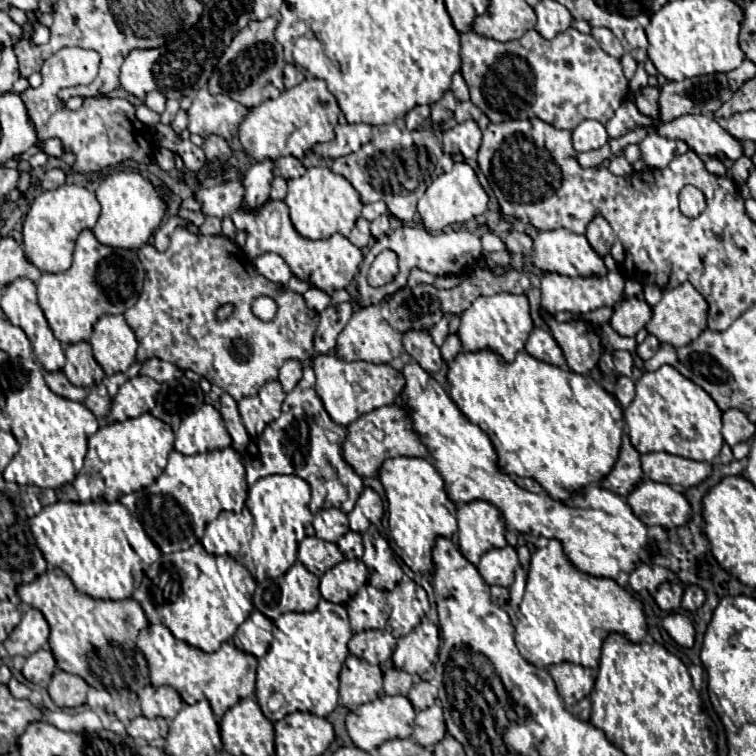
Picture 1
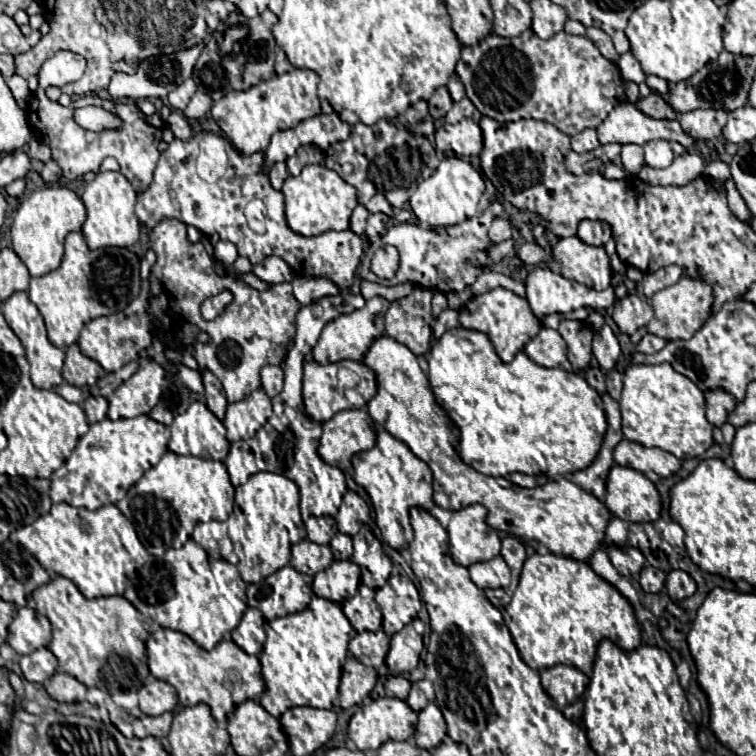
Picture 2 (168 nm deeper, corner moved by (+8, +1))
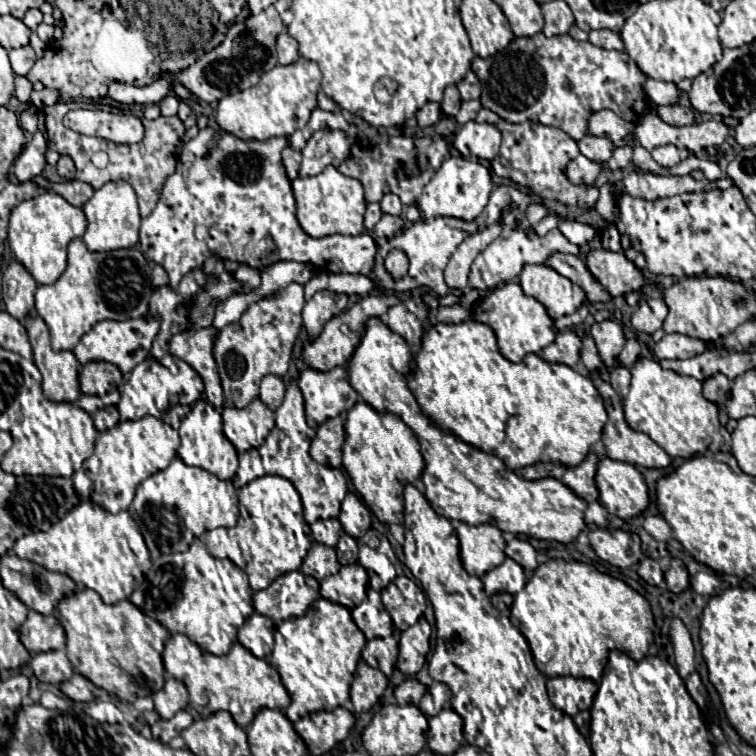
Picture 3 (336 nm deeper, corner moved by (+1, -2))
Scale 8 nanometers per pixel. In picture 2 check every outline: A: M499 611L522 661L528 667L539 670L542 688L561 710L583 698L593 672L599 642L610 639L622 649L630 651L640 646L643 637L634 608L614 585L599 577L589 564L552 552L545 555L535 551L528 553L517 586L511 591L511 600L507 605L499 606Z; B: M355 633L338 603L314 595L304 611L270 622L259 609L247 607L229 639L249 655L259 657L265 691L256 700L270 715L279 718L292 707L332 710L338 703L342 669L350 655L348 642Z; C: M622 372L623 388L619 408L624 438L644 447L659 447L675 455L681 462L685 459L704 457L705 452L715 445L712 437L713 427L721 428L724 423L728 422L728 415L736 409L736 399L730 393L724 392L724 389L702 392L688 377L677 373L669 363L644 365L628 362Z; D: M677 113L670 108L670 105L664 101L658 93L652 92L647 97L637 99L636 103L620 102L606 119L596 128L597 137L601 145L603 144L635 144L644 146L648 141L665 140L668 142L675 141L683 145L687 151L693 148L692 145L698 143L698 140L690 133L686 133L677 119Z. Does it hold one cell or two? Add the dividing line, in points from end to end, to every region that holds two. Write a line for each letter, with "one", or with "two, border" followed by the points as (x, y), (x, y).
A: two, border (539, 670), (559, 663), (570, 664), (579, 668), (589, 677)
B: two, border (265, 620), (263, 623), (265, 639), (258, 655)
C: two, border (704, 392), (706, 418), (713, 426)
D: two, border (635, 103), (643, 112), (654, 118), (676, 118)

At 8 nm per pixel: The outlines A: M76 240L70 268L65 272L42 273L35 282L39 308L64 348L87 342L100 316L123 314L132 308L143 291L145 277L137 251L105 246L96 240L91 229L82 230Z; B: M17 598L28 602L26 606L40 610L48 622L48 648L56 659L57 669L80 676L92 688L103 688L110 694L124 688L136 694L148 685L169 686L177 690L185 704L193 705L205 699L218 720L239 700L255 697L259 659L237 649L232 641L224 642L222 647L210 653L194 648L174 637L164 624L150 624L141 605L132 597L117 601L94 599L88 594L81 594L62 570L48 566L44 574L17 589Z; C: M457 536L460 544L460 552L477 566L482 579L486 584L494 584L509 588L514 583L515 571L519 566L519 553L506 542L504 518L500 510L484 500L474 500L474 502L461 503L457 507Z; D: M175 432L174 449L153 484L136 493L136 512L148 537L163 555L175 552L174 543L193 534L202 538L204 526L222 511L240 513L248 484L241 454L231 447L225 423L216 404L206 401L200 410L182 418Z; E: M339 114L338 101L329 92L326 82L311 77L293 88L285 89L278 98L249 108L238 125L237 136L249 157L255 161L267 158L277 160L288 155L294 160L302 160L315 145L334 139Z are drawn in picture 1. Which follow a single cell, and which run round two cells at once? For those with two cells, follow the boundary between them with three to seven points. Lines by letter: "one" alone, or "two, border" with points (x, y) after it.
A: one
B: two, border (150, 624), (137, 634), (136, 645), (146, 661), (149, 682), (151, 684)
C: two, border (507, 545), (489, 549), (481, 557), (477, 565)
D: two, border (230, 447), (191, 455), (174, 449)
E: one

